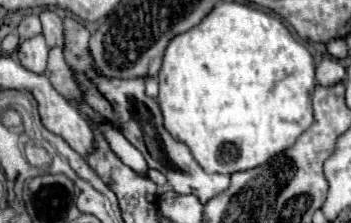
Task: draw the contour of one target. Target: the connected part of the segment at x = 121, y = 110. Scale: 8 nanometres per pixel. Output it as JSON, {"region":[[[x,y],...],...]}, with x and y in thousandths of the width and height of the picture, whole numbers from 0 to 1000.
{"region":[[[185,81],[185,170],[197,170],[197,206],[185,206],[185,269],[197,278],[197,296],[208,296],[225,386],[242,422],[248,466],[276,493],[293,529],[305,529],[316,556],[333,556],[339,583],[350,592],[350,610],[407,691],[413,726],[430,753],[447,753],[453,771],[470,780],[481,834],[510,861],[550,861],[573,915],[595,906],[601,888],[613,888],[618,870],[641,861],[652,843],[652,789],[641,780],[590,780],[584,762],[573,762],[573,744],[556,726],[544,673],[499,628],[464,565],[464,529],[459,529],[459,493],[447,448],[419,439],[413,430],[413,359],[407,350],[385,350],[385,359],[339,359],[339,350],[276,350],[276,332],[265,332],[265,296],[254,296],[254,278],[265,278],[265,260],[254,260],[254,143],[214,90]]]}

